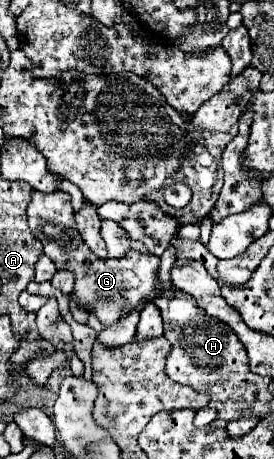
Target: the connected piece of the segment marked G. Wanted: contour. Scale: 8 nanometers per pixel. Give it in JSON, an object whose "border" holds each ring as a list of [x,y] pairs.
{"border":[[[55,190],[51,194],[33,192],[29,208],[29,228],[41,240],[43,252],[53,260],[57,268],[71,270],[75,274],[75,300],[85,312],[97,314],[103,326],[115,324],[121,316],[131,312],[145,294],[149,294],[153,288],[159,286],[157,294],[163,294],[165,290],[173,290],[173,284],[159,284],[157,282],[157,266],[159,258],[155,254],[141,254],[141,252],[129,252],[123,260],[99,260],[83,240],[79,240],[73,208],[71,208],[71,196]]]}

